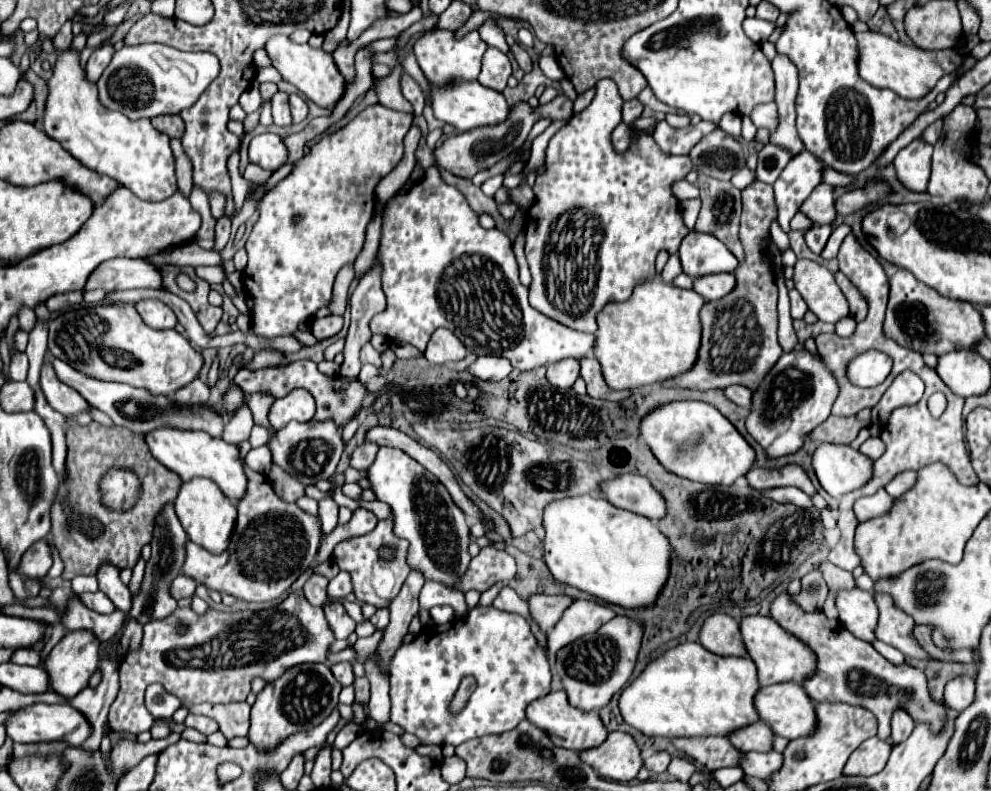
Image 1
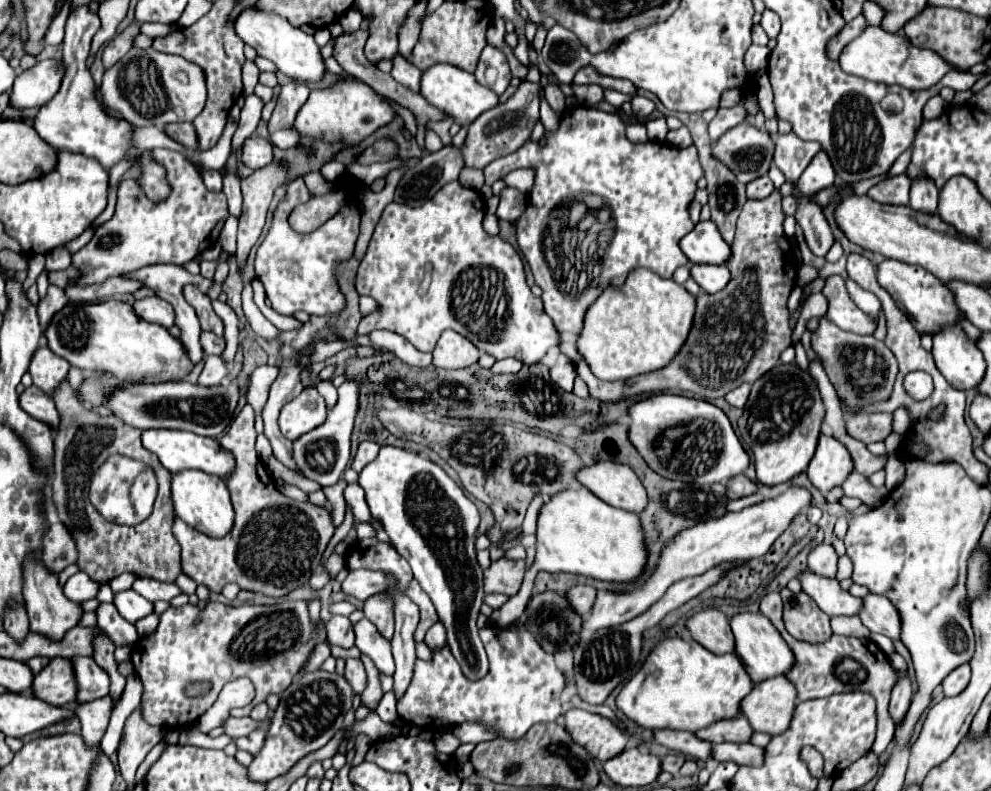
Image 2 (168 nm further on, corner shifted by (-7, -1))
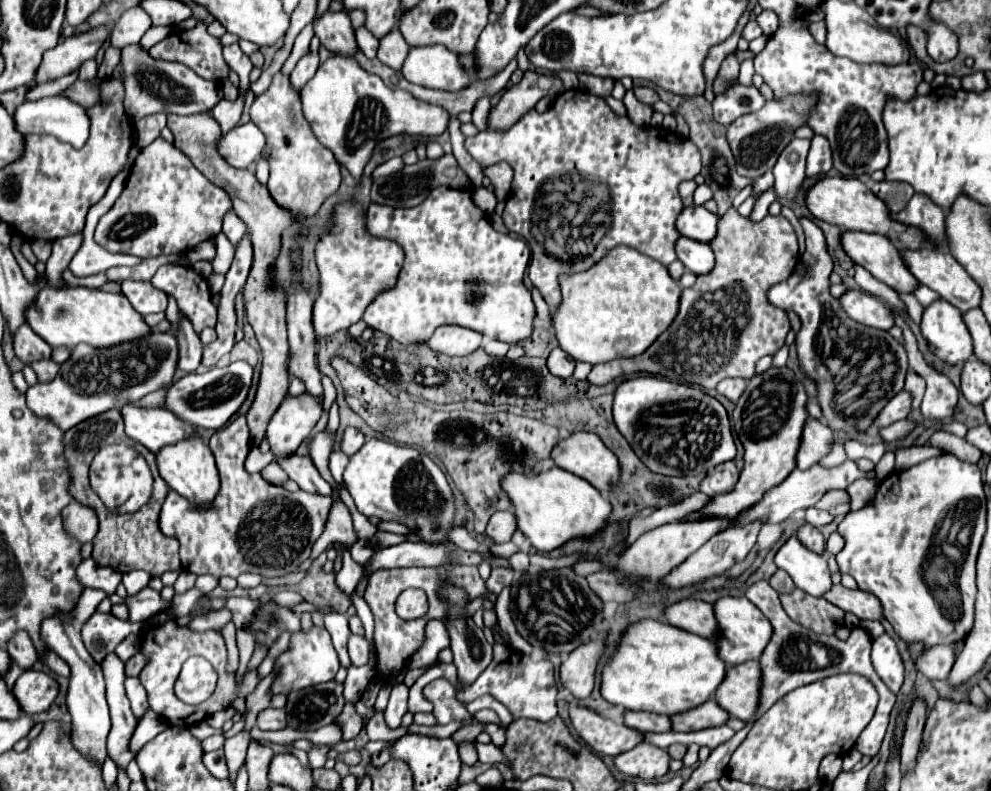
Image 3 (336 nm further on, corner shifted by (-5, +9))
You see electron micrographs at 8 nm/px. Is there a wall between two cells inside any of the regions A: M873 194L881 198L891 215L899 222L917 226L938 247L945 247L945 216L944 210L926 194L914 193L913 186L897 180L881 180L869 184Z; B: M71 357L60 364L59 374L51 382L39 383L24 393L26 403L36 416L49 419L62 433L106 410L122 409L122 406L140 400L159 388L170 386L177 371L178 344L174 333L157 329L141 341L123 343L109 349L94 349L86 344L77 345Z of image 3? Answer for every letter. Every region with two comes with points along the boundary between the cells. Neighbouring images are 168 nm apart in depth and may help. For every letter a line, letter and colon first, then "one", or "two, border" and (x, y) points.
A: two, border (913, 192), (906, 204), (894, 215)
B: one

